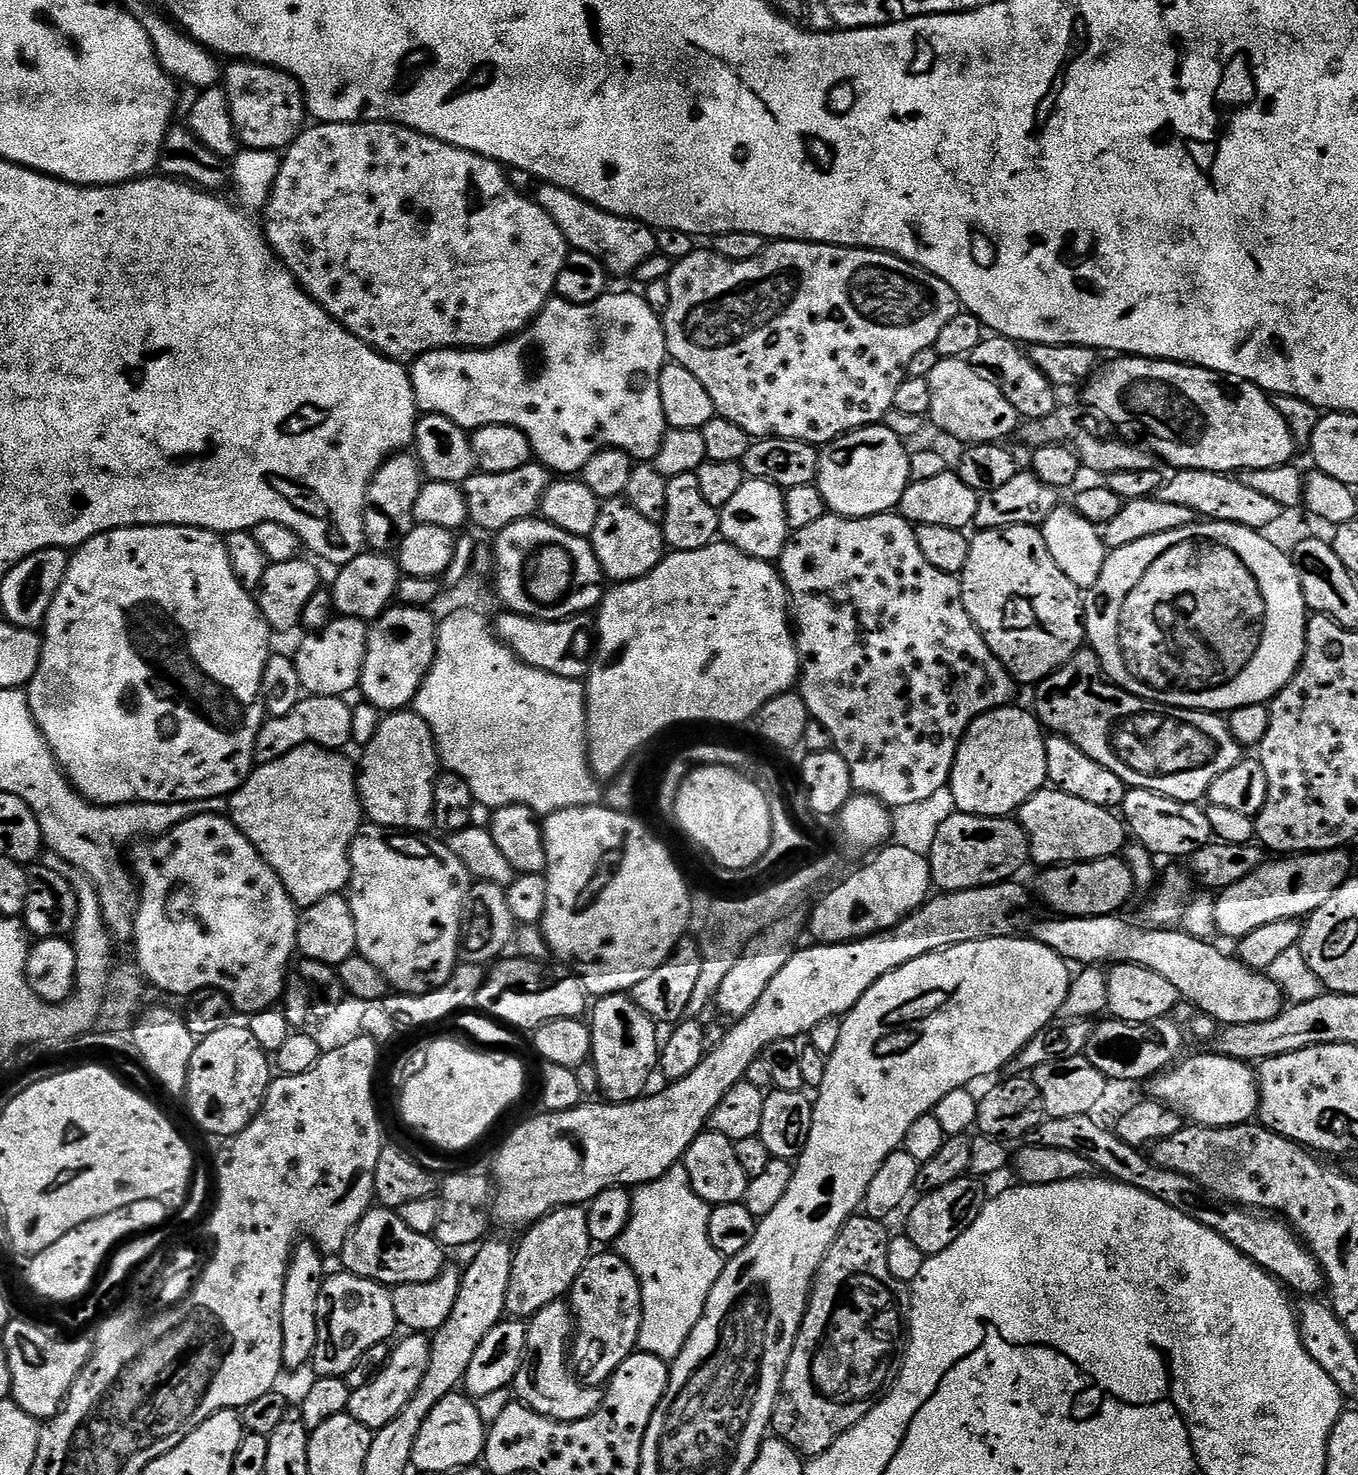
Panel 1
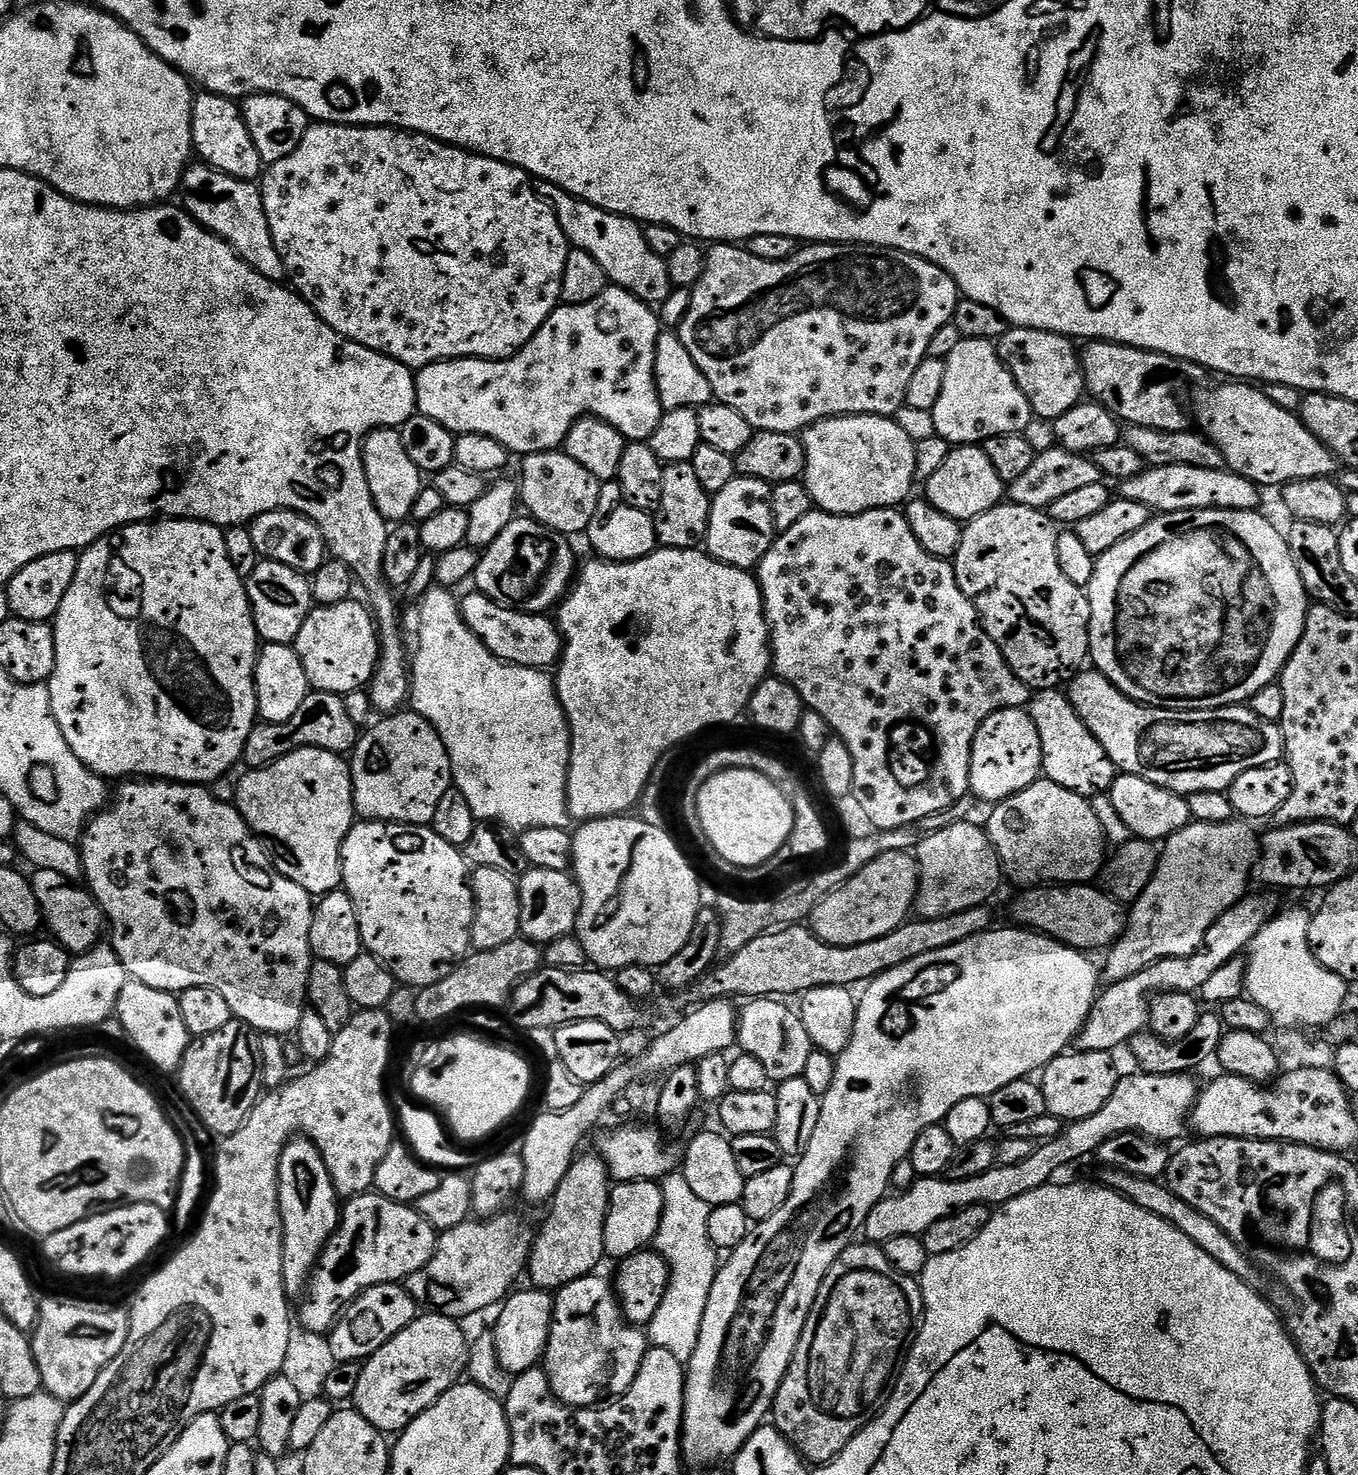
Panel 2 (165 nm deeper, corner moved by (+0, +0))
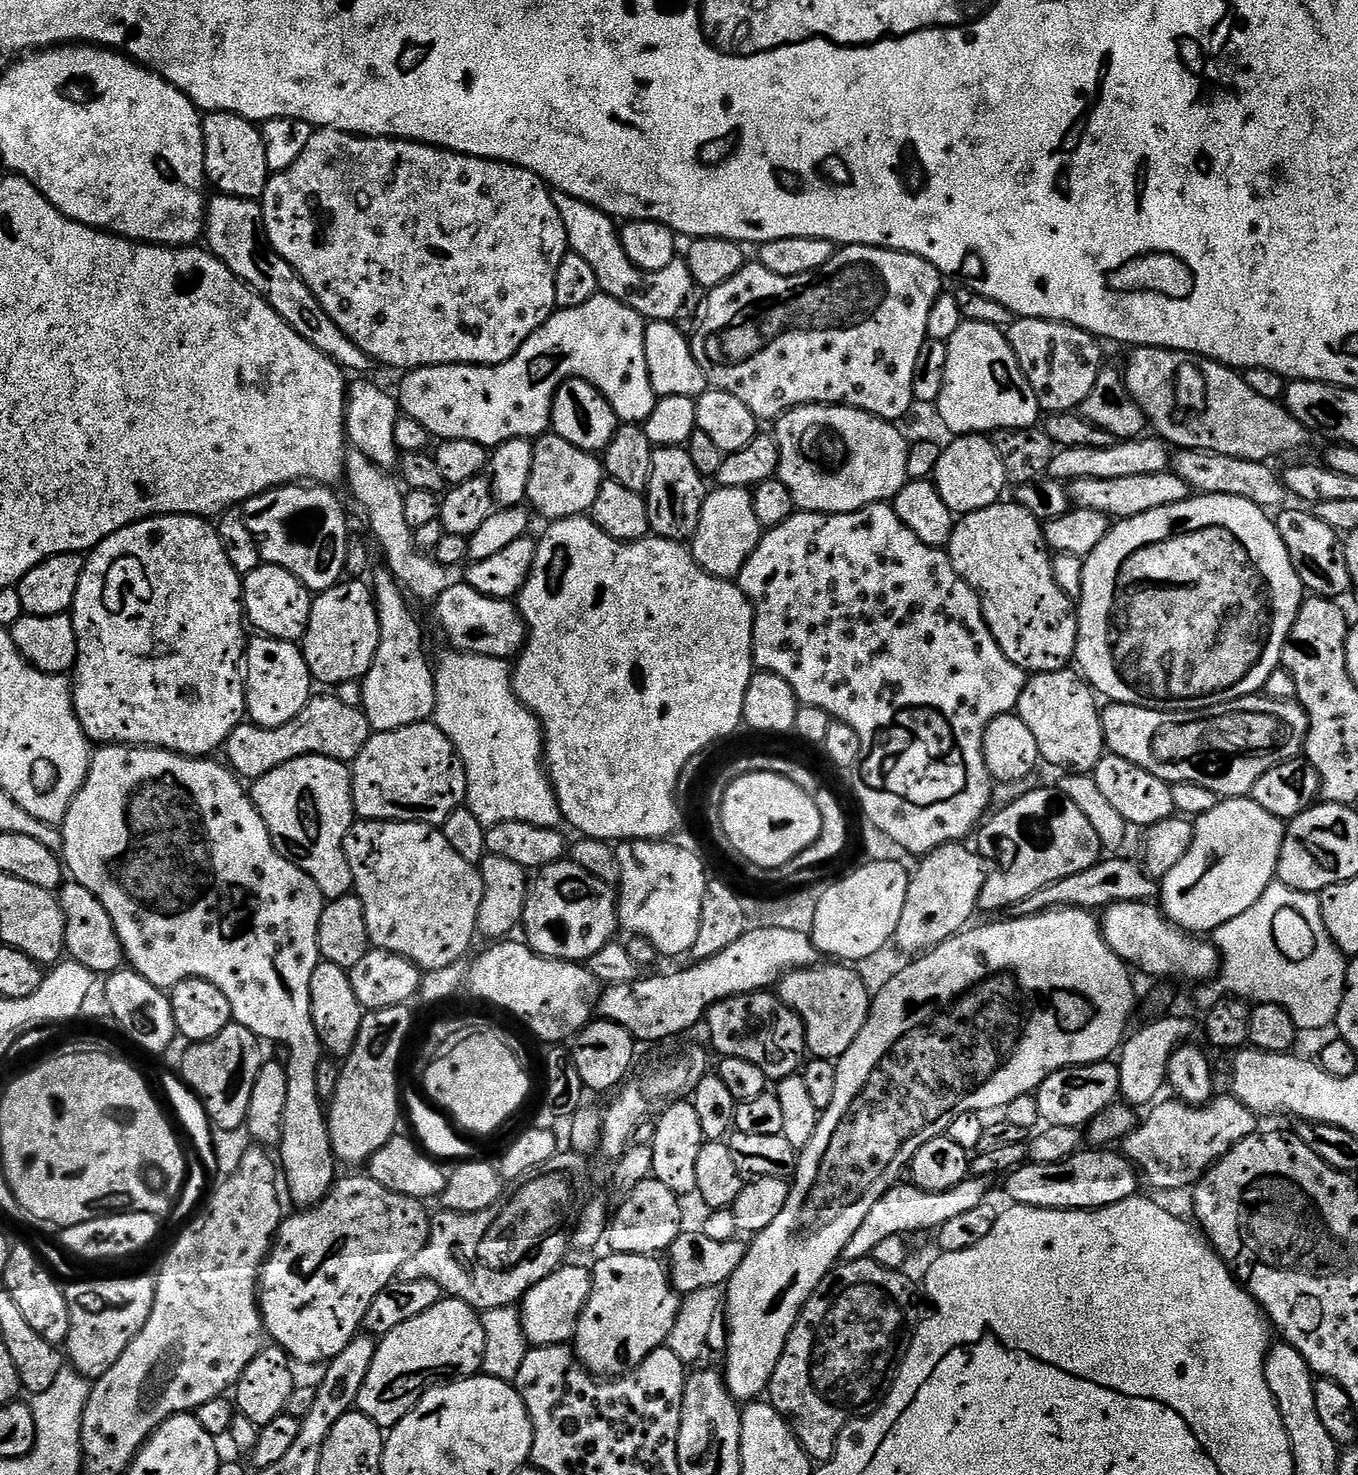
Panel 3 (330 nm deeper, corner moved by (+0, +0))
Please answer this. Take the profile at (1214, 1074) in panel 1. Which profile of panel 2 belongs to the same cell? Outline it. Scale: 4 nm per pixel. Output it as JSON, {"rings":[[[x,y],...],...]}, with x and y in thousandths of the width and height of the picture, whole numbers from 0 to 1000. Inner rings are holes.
{"rings":[[[837,726],[837,729],[825,729],[820,736],[820,742],[817,742],[817,747],[809,753],[809,755],[803,755],[803,758],[789,760],[781,764],[775,773],[770,773],[761,778],[758,785],[753,788],[747,788],[747,791],[734,791],[726,793],[726,796],[720,796],[720,799],[700,800],[691,797],[682,797],[672,799],[672,803],[666,808],[655,809],[641,820],[635,833],[635,837],[641,843],[650,845],[655,839],[662,838],[680,839],[688,828],[694,828],[700,823],[708,820],[711,818],[726,816],[736,818],[747,812],[753,812],[753,809],[758,809],[758,807],[764,807],[768,803],[775,799],[775,795],[795,786],[797,784],[803,784],[811,774],[820,772],[827,767],[839,767],[846,773],[861,774],[871,769],[876,764],[878,751],[881,748],[882,735],[878,733],[877,729],[873,728],[847,728]]]}

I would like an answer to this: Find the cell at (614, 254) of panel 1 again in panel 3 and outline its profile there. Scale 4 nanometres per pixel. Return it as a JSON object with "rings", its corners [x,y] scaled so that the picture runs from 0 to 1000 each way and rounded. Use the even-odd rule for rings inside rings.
{"rings":[[[406,130],[408,140],[411,140],[411,145],[414,148],[414,153],[417,153],[418,167],[437,182],[440,188],[440,194],[444,200],[452,202],[464,210],[467,210],[475,218],[482,217],[497,218],[503,210],[504,205],[510,200],[511,193],[507,182],[507,177],[499,175],[490,180],[490,183],[474,184],[464,175],[461,175],[461,169],[457,163],[455,152],[451,147],[440,143],[437,140],[429,137],[416,130]]]}

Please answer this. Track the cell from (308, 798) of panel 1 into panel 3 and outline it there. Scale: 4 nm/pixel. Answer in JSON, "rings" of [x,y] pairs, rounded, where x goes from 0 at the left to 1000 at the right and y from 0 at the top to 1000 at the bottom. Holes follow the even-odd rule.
{"rings":[[[220,513],[214,517],[211,517],[208,519],[205,519],[202,522],[199,522],[199,525],[196,525],[193,527],[187,529],[184,534],[184,539],[186,545],[191,550],[191,553],[196,557],[197,565],[200,567],[202,574],[205,576],[206,580],[211,581],[216,587],[219,587],[219,590],[225,591],[228,595],[231,595],[231,598],[234,601],[234,603],[237,603],[239,611],[248,610],[253,607],[257,607],[260,604],[259,591],[256,586],[256,582],[253,581],[253,569],[256,567],[256,564],[259,562],[261,558],[261,548],[259,546],[259,521],[253,515],[244,515],[239,513]]]}

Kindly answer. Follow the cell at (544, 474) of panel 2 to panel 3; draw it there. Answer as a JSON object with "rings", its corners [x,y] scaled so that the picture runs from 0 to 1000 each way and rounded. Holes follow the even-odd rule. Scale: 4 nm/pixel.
{"rings":[[[409,294],[397,296],[392,304],[392,315],[390,316],[387,338],[391,346],[394,349],[395,347],[401,354],[419,353],[421,350],[435,348],[437,338],[440,338],[440,332],[445,329],[446,325],[443,310],[426,305],[426,302],[420,302],[417,297],[411,297]]]}

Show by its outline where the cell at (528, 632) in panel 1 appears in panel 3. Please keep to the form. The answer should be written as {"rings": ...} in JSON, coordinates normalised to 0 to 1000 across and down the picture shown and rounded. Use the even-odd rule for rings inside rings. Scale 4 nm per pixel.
{"rings":[[[333,395],[331,395],[329,400],[320,407],[320,412],[321,412],[321,420],[324,422],[328,433],[333,436],[331,437],[337,442],[345,442],[350,445],[360,445],[376,448],[382,445],[386,441],[389,433],[389,424],[383,418],[382,412],[377,407],[367,407],[363,404],[359,404],[347,399],[344,395],[339,395],[339,396]]]}

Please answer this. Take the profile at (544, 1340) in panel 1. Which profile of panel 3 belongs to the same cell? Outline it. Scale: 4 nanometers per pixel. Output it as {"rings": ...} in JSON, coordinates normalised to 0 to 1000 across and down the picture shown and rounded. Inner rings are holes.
{"rings":[[[451,849],[447,850],[439,858],[435,858],[436,863],[436,874],[434,875],[434,880],[432,883],[432,885],[429,888],[429,891],[424,897],[424,905],[423,906],[423,916],[424,921],[432,929],[436,931],[440,934],[456,934],[462,932],[472,925],[477,919],[482,915],[490,913],[493,907],[493,902],[496,902],[496,896],[499,894],[499,888],[501,887],[501,879],[499,878],[495,869],[493,863],[490,862],[490,858],[487,856],[482,852],[471,852],[470,850],[458,850],[457,849]]]}

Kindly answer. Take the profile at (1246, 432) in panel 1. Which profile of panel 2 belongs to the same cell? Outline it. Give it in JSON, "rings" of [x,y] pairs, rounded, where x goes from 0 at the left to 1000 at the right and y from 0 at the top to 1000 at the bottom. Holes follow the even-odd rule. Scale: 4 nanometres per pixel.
{"rings":[[[898,259],[896,263],[892,263],[884,272],[881,274],[881,282],[879,279],[879,285],[882,288],[883,292],[886,294],[888,298],[893,301],[900,308],[902,315],[906,320],[911,320],[915,324],[920,324],[920,327],[928,329],[929,332],[934,331],[942,332],[943,329],[950,327],[951,325],[964,325],[965,324],[973,324],[974,323],[981,324],[985,322],[985,313],[984,308],[973,300],[971,300],[971,297],[968,297],[968,294],[965,294],[965,292],[958,286],[957,281],[953,279],[944,278],[944,275],[938,275],[938,273],[935,273],[935,270],[932,270],[932,267],[927,262],[923,262],[919,259]]]}

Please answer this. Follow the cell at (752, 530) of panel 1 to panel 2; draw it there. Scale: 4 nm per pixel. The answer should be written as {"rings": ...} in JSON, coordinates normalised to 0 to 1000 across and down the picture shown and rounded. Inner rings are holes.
{"rings":[[[543,322],[524,336],[520,374],[535,384],[554,386],[559,383],[572,365],[568,348],[569,329],[554,323]]]}

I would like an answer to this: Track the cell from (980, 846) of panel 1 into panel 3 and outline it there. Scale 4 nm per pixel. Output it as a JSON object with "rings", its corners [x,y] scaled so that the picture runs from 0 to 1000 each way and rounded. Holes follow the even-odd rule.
{"rings":[[[710,571],[695,572],[678,582],[675,592],[670,594],[667,603],[667,614],[664,614],[664,622],[661,622],[661,631],[658,635],[666,645],[680,647],[690,643],[701,635],[706,635],[714,628],[716,620],[719,620],[726,586],[721,577],[713,576]]]}

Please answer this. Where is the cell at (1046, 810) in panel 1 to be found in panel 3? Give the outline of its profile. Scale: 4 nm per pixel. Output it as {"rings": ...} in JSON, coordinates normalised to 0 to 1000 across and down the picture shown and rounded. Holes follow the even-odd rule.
{"rings":[[[765,533],[740,548],[731,550],[724,557],[721,567],[720,577],[728,588],[720,614],[722,619],[744,616],[751,613],[753,609],[758,609],[758,606],[776,598],[782,598],[782,595],[788,595],[788,593],[797,593],[797,590],[803,590],[803,587],[811,582],[806,560],[803,560],[800,552],[777,534]]]}

